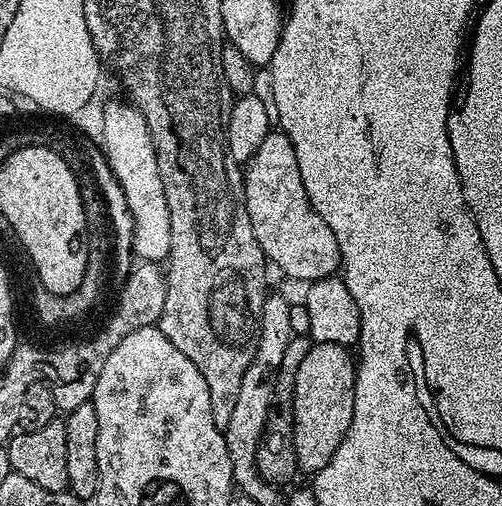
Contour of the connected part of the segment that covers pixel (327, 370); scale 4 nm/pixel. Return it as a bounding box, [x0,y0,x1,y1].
[293,343,355,474]

